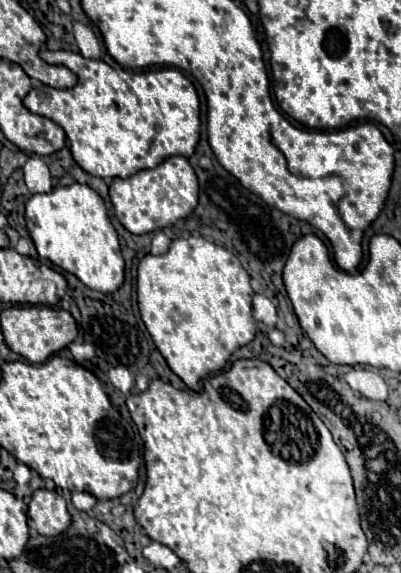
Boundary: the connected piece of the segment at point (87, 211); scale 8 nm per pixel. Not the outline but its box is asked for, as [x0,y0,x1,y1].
[24,183,124,293]

